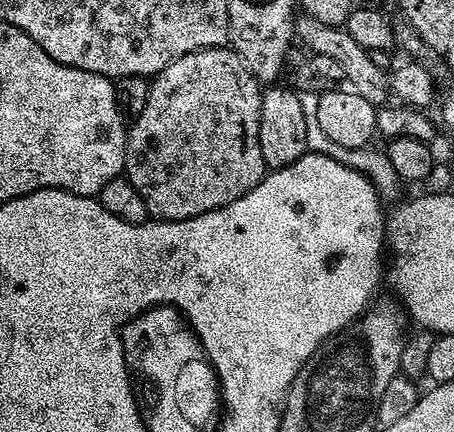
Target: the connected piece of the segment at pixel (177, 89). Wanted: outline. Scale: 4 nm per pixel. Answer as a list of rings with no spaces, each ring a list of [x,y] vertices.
[[[228,45],[207,47],[201,51],[186,53],[175,59],[170,65],[166,65],[166,69],[162,69],[154,76],[150,83],[150,97],[146,97],[146,109],[142,109],[140,116],[131,120],[130,126],[127,128],[128,144],[124,150],[123,170],[123,174],[132,182],[134,189],[138,189],[138,193],[146,201],[149,216],[160,221],[189,219],[195,215],[230,205],[234,201],[238,201],[238,197],[242,197],[250,189],[259,185],[266,174],[266,168],[262,161],[262,149],[258,145],[261,94],[262,87],[256,76],[249,71],[239,55]]]

